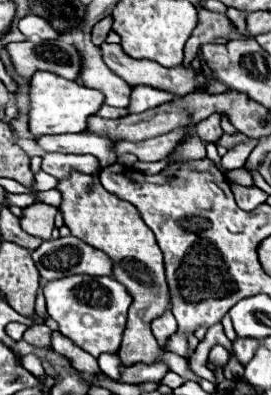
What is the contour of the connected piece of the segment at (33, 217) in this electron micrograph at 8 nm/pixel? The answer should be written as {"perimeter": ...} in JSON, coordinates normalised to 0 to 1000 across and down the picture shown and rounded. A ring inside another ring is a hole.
{"perimeter":[[[129,514],[129,519],[100,524],[100,529],[85,529],[77,575],[85,575],[107,595],[181,605],[181,600],[188,600],[188,585],[196,585],[203,539],[210,539],[210,529],[203,529],[203,524]]]}

